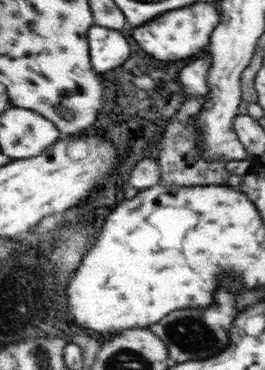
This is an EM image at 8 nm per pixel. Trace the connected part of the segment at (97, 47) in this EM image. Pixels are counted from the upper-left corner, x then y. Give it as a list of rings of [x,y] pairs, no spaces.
[[[97,23],[89,29],[89,49],[91,65],[99,73],[123,65],[131,55],[129,43],[120,30],[99,27]]]

